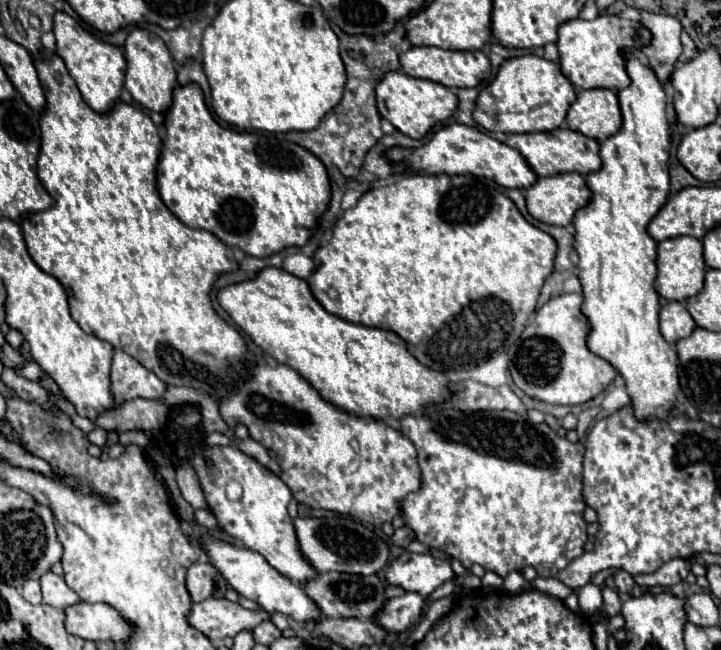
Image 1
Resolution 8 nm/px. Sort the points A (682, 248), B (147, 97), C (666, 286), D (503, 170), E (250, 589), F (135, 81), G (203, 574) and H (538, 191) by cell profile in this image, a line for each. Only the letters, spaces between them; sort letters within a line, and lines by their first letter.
A C
B F
D
E
G
H

